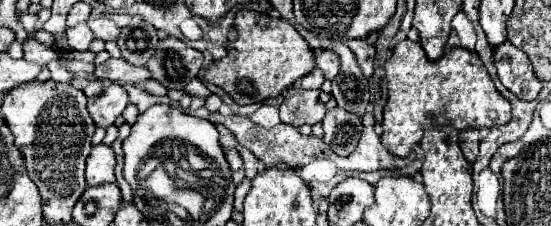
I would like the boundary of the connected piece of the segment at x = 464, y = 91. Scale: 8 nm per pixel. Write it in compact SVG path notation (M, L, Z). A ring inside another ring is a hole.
M406 38L394 46L384 70L388 80L388 102L384 106L382 144L396 156L408 156L412 146L420 142L426 128L492 128L506 124L512 118L510 102L496 90L476 52L466 48L456 46L442 58L430 60L420 42Z

